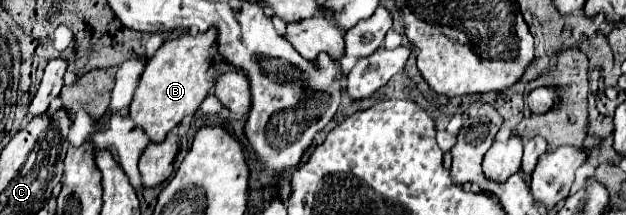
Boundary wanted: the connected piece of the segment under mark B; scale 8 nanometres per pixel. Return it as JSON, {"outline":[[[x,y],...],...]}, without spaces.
{"outline":[[[208,29],[206,33],[198,35],[182,33],[178,37],[166,39],[166,43],[148,61],[130,105],[130,119],[136,127],[142,127],[148,133],[150,141],[160,143],[168,135],[168,131],[182,123],[184,117],[194,115],[204,97],[210,93],[214,79],[210,79],[206,73],[214,63],[214,57],[210,53],[210,49],[214,47],[216,29]]]}

